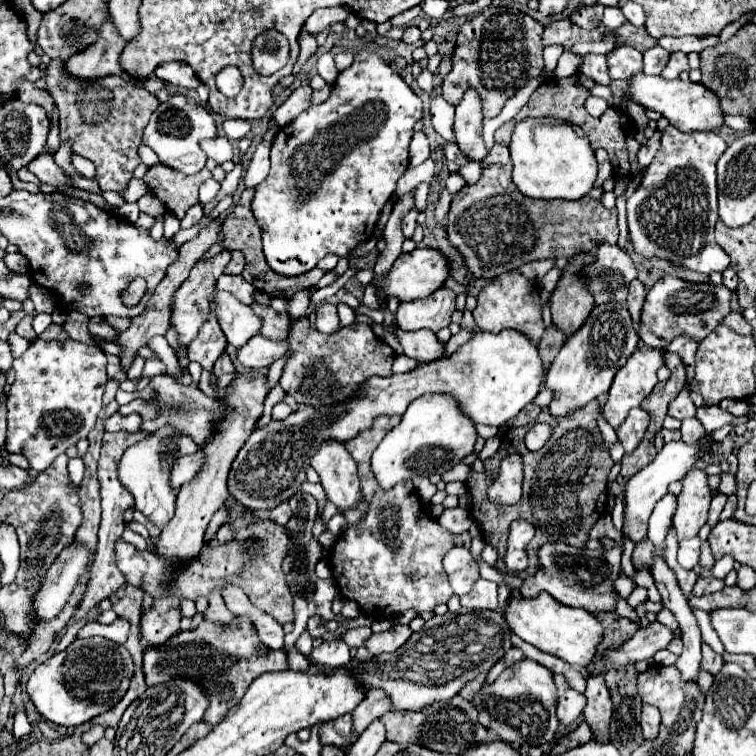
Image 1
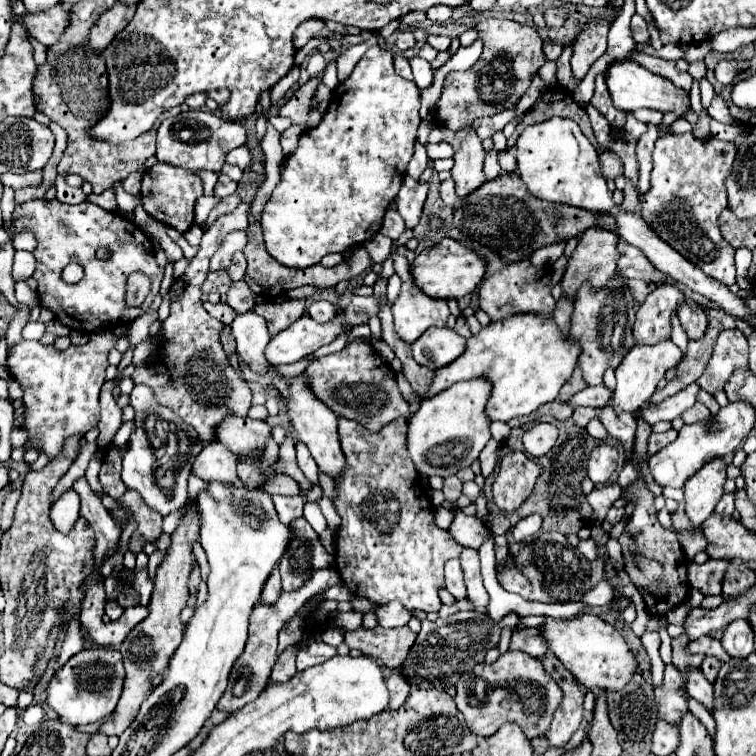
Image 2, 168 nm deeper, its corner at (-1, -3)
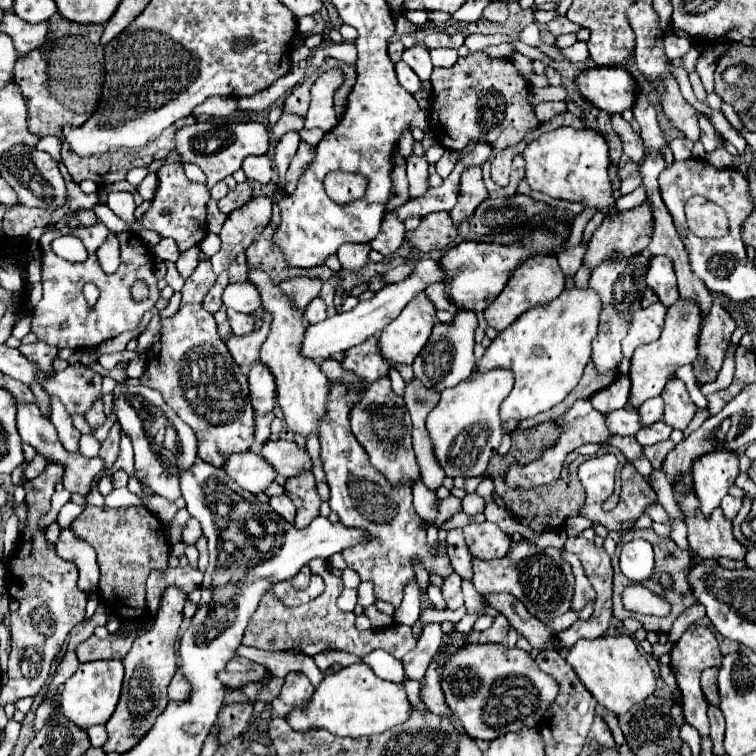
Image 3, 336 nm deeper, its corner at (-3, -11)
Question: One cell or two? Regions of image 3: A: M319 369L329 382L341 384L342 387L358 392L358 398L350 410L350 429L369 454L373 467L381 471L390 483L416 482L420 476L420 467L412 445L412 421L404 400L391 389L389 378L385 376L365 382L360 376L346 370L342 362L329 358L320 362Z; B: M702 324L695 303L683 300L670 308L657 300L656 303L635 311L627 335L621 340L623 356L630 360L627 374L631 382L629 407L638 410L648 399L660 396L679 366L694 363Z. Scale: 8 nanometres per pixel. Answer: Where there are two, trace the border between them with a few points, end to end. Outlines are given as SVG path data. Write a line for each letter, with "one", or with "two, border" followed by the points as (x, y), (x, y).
A: one
B: two, border (668, 308), (658, 337), (652, 342), (640, 345), (632, 353), (630, 359)

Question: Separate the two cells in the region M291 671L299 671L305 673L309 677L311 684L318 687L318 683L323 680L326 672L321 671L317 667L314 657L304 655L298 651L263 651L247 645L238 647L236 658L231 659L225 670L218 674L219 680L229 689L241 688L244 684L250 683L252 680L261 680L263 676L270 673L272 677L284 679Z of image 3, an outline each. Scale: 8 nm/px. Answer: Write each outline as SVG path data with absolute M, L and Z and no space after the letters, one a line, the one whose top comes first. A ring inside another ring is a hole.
M241 645L238 647L237 656L246 657L259 665L264 665L272 677L284 679L291 671L305 673L314 687L318 687L318 683L326 674L317 667L314 657L298 651L271 652Z
M236 656L231 659L225 670L218 674L218 678L227 688L237 689L252 680L263 679L268 673L264 665L259 665L246 657Z

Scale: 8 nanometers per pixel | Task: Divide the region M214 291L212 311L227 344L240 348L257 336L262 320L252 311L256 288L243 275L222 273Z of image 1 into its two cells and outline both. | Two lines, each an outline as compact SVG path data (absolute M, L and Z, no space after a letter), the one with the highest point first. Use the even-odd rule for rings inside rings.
M222 273L222 276L218 278L216 288L230 292L237 300L240 300L241 304L246 305L253 304L254 295L257 292L256 288L243 278L243 275L228 275L225 273Z
M216 289L212 299L212 311L227 344L240 348L252 336L257 336L263 322L252 311L251 305L241 304L240 300L225 290Z

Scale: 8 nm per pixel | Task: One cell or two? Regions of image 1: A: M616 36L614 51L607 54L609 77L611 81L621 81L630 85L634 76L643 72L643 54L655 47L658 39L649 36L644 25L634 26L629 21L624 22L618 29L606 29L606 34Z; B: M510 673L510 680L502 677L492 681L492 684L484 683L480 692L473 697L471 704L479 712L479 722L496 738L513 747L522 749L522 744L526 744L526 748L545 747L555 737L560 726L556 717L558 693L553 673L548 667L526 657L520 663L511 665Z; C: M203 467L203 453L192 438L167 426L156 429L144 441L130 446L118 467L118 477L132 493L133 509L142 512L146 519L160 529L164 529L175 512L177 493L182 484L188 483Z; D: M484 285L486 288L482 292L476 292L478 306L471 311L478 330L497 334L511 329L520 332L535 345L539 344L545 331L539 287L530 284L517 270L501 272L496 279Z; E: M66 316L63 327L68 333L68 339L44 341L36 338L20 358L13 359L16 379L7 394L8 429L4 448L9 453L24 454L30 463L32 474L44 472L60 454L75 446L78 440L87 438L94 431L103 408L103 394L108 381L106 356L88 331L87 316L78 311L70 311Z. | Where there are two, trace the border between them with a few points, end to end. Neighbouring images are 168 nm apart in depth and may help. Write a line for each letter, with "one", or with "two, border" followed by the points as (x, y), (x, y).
A: two, border (615, 49), (620, 46), (628, 46), (634, 47), (641, 53)
B: one
C: two, border (198, 450), (190, 454), (180, 455), (170, 465), (168, 482), (176, 493)
D: one
E: two, border (69, 337), (82, 342), (94, 343)

